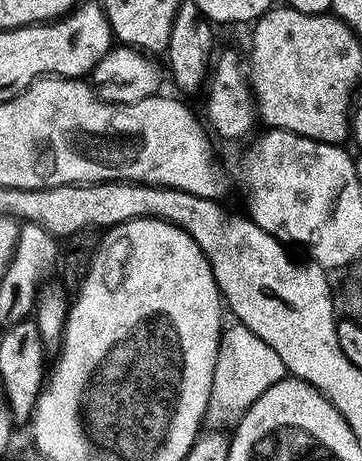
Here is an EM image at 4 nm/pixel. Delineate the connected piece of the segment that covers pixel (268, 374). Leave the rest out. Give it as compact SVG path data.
M236 322L230 323L221 334L221 344L217 347L217 361L213 371L213 381L209 391L209 410L207 413L208 423L213 426L225 426L230 422L240 420L242 414L250 408L259 397L275 382L286 379L287 373L280 360L279 354L263 342L247 326Z

